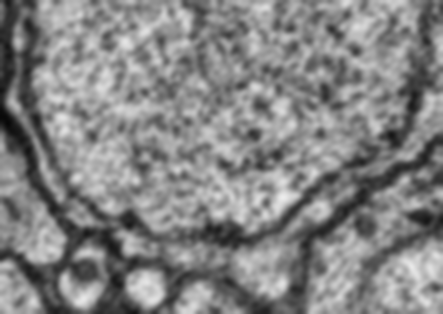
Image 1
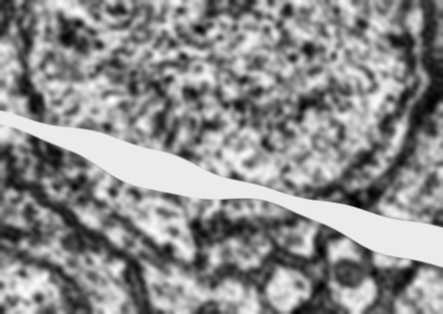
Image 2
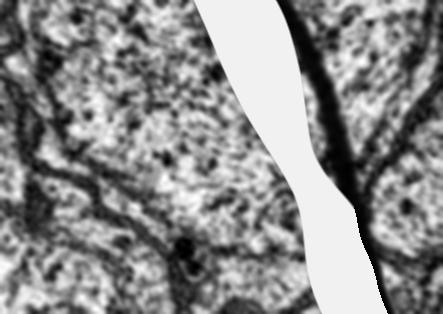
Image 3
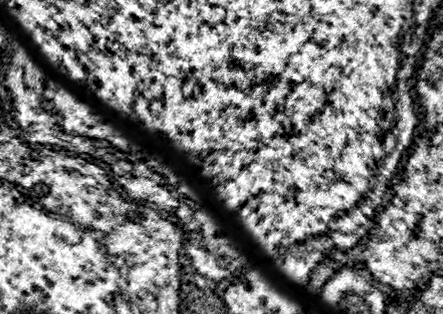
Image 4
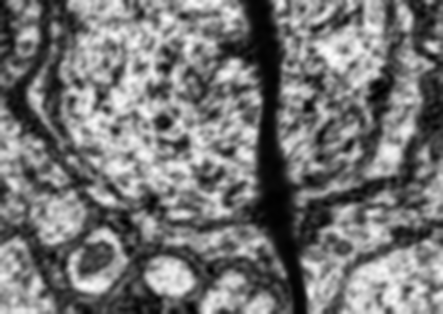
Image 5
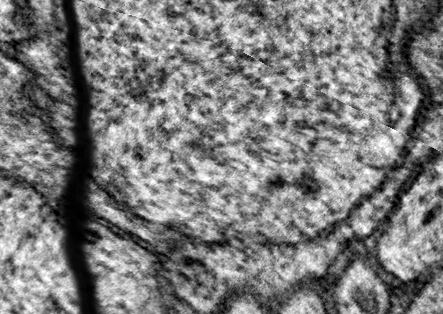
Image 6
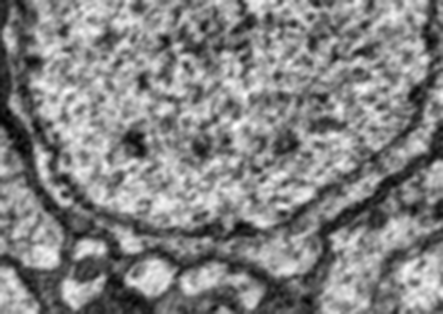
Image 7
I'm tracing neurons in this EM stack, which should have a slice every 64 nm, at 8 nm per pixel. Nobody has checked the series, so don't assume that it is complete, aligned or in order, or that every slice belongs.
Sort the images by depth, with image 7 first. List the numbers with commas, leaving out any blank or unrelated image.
7, 2, 1, 5, 4, 6, 3

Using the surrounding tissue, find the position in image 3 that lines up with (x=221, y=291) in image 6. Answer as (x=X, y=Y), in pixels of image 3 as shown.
(x=220, y=299)

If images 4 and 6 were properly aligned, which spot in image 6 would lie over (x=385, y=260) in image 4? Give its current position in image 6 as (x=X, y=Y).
(x=394, y=247)

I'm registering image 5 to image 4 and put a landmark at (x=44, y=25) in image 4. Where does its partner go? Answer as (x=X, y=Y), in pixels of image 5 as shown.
(x=355, y=41)

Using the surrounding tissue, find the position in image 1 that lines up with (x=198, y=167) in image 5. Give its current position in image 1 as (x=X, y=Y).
(x=177, y=179)

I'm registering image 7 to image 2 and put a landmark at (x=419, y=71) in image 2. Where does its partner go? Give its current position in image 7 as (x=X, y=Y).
(x=15, y=94)

